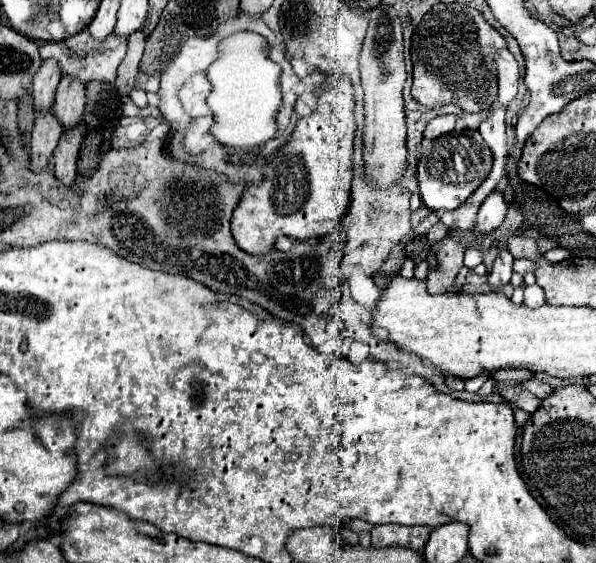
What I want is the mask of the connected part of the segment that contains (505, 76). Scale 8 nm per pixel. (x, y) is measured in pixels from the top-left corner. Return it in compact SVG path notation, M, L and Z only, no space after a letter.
M508 50L496 52L494 60L496 60L496 68L498 68L498 102L508 104L518 92L520 68Z

